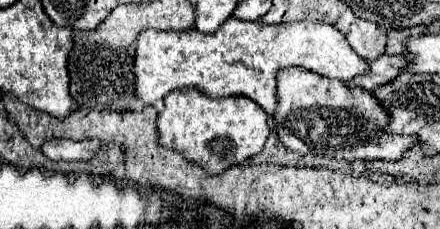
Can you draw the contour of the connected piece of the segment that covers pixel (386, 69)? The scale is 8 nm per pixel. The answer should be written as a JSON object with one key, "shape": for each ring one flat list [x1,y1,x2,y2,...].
{"shape":[[384,54,378,60,370,62,370,68,364,74,346,82,346,86,372,90,372,88,376,88,376,84,384,84,384,82,392,80,392,76,398,76,400,70,404,70,404,56,386,56]]}

